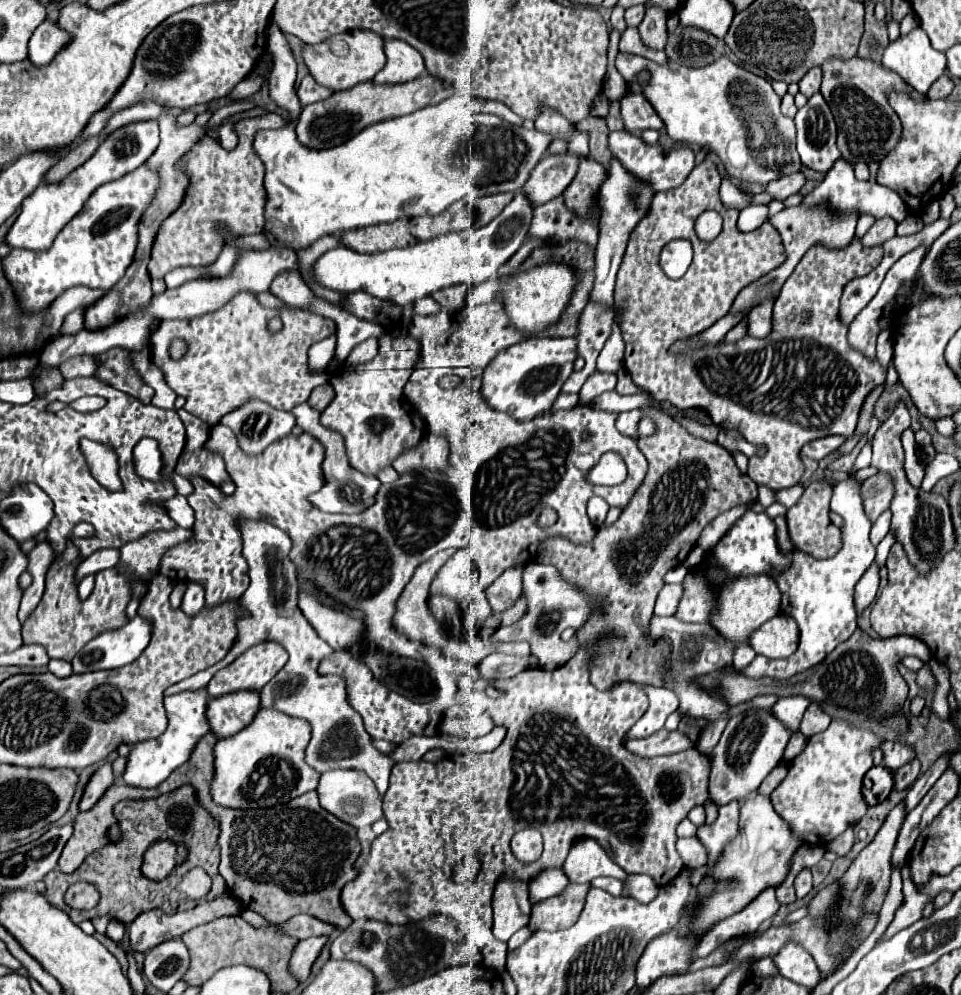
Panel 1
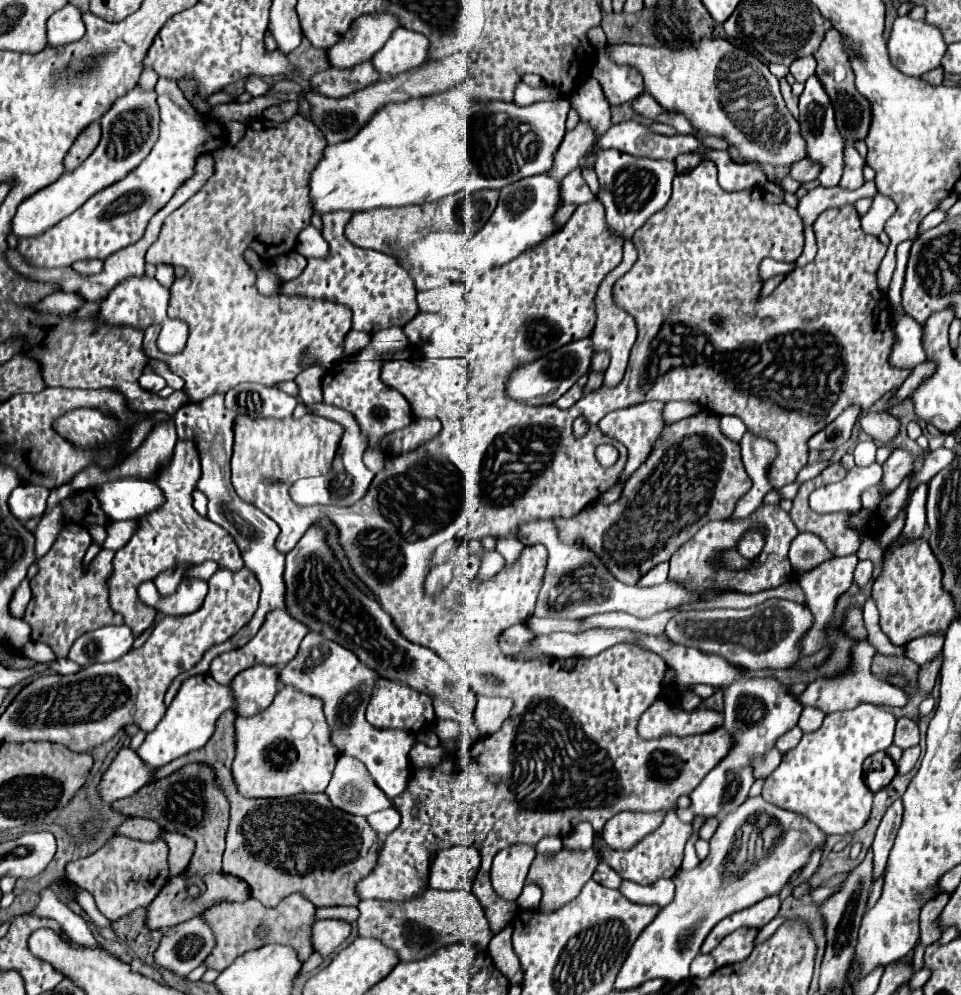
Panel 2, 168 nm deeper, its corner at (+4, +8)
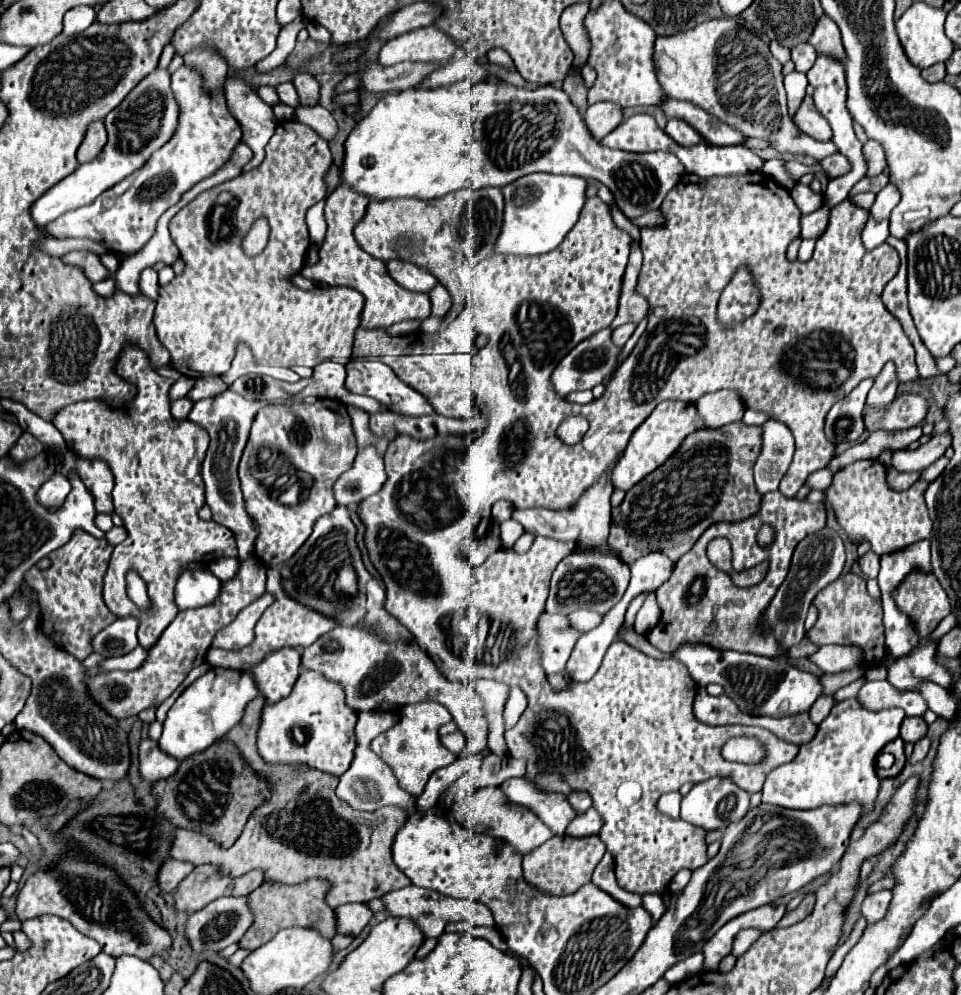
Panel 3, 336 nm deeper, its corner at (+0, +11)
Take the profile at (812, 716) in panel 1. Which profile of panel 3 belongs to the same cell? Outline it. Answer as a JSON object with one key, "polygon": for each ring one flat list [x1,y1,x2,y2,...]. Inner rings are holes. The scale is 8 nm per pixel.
{"polygon":[[820,695,820,697,816,699,816,703,812,705,812,709,808,711,812,723,814,723,814,725,820,725,820,723,824,721,824,717,828,717,832,705,834,705,834,697,830,697,830,695]]}

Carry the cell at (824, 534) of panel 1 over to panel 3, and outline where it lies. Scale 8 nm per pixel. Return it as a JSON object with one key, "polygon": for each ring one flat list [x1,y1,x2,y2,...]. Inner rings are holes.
{"polygon":[[856,461,834,473,830,487,824,489,826,499,822,503,832,505,836,521,842,525,854,545,868,541,872,551,882,555,930,537,932,519,928,517,928,509,924,505,926,487,928,481,918,479,910,489,896,493,886,485,886,469,882,463]]}

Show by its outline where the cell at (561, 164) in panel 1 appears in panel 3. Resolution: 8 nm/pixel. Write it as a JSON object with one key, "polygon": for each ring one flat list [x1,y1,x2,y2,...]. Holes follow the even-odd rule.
{"polygon":[[608,101,594,103,584,113,584,123,596,141,614,131,620,121,622,121,622,107]]}

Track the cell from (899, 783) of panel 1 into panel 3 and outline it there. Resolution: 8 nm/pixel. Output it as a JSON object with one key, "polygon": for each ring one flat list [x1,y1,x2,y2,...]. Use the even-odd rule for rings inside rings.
{"polygon":[[924,737,924,739,920,739,916,745,914,745,914,753,910,755,910,759,908,759,908,763,918,763,918,761,922,761,924,757,926,757,926,753,928,753,928,749,930,749,930,739,928,737]]}

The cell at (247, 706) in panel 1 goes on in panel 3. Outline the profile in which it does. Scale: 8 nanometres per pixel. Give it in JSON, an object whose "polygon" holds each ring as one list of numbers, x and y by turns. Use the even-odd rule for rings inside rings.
{"polygon":[[280,649,264,657,264,661,252,669,252,677,266,703,276,703,290,695,298,669,300,653,296,649]]}

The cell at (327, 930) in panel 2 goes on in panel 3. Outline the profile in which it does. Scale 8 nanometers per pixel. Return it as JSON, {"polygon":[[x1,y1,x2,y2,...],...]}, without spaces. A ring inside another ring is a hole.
{"polygon":[[348,903,336,909,336,933,358,937,364,925,370,921,372,911,364,903]]}

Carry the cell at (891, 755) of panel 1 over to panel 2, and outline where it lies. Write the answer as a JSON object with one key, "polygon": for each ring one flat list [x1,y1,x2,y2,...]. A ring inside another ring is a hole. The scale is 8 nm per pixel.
{"polygon":[[900,718,896,724,896,736,894,736,894,744,900,746,902,750,912,748,920,742,920,732,914,720,910,718]]}

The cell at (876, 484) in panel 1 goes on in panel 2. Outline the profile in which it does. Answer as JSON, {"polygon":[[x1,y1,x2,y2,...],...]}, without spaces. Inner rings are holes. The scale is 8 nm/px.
{"polygon":[[894,450,892,456,884,462,884,476,882,476,882,484,886,492,892,492,894,488,900,486,900,482,914,472,914,454,908,450]]}

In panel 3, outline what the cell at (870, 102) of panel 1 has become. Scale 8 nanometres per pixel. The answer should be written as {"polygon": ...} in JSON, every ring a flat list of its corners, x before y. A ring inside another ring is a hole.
{"polygon":[[822,17,810,37,810,43,818,51,818,55,830,55,836,61,842,61,846,65,846,53,842,49,840,41,840,29,830,21,830,17]]}

